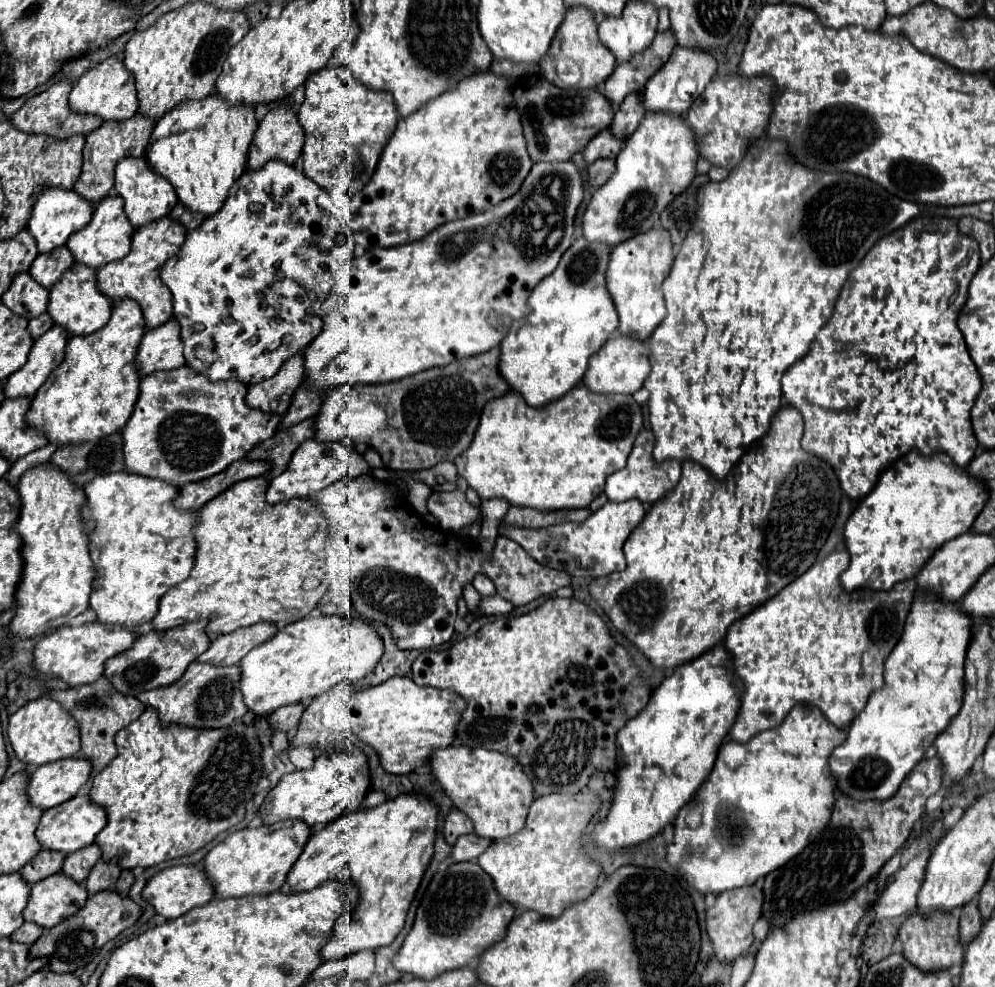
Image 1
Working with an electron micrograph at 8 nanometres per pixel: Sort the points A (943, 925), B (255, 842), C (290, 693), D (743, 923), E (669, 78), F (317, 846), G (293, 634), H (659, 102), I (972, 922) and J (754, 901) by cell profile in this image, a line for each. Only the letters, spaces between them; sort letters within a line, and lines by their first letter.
A
B
C G
D J
E H
F
I

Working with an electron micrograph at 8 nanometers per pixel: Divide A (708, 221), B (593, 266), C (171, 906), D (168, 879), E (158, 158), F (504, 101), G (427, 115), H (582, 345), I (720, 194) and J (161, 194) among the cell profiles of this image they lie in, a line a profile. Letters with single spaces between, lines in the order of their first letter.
A I
B H
C D
E
F G
J

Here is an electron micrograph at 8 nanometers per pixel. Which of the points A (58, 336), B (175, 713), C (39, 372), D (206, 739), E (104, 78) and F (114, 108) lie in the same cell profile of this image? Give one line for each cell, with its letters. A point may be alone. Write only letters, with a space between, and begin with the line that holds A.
A C
B
D
E F

